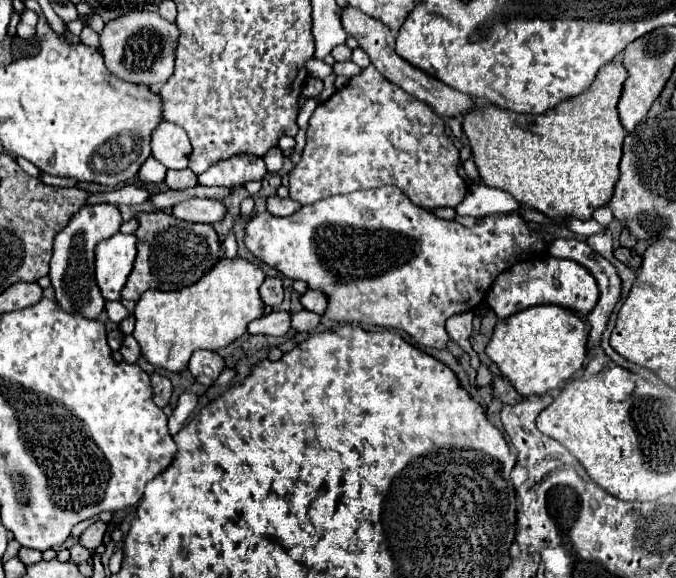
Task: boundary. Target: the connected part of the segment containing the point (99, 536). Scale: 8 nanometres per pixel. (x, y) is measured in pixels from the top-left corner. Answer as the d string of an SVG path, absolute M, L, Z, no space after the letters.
M93 522L79 538L79 544L89 548L89 550L95 550L101 542L103 542L103 536L105 536L105 530L107 530L107 524L105 522Z

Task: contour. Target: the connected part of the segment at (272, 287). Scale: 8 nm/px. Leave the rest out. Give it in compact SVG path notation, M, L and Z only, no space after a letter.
M265 278L265 282L259 288L259 294L261 294L261 300L267 306L277 308L283 300L283 282L281 282L281 278Z

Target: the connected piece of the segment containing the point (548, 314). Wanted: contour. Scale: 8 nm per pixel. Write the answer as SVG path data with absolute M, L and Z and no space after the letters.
M535 306L499 320L485 346L485 354L519 396L541 396L571 380L573 374L583 368L587 356L587 332L589 326L573 312L561 306Z

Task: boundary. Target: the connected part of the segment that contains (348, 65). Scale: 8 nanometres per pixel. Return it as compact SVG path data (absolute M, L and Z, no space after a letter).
M347 60L347 62L335 62L335 64L333 64L333 74L335 74L335 76L351 78L351 76L355 76L359 70L361 70L361 68L359 68L357 64L353 64L351 60Z

